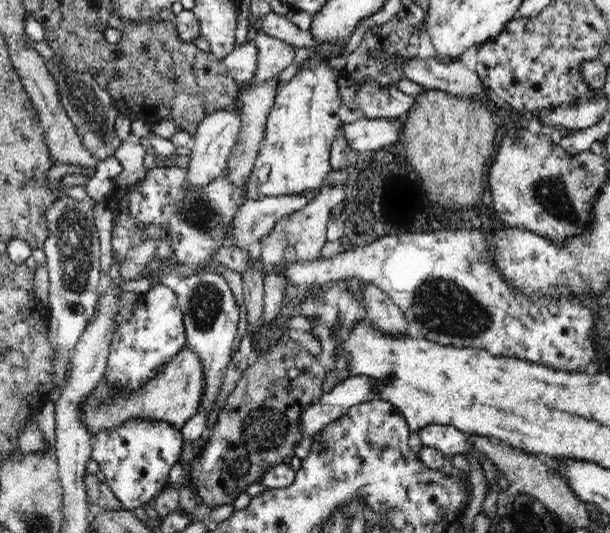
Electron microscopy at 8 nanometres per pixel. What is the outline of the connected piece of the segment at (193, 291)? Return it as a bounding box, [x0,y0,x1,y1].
[160,271,239,443]

